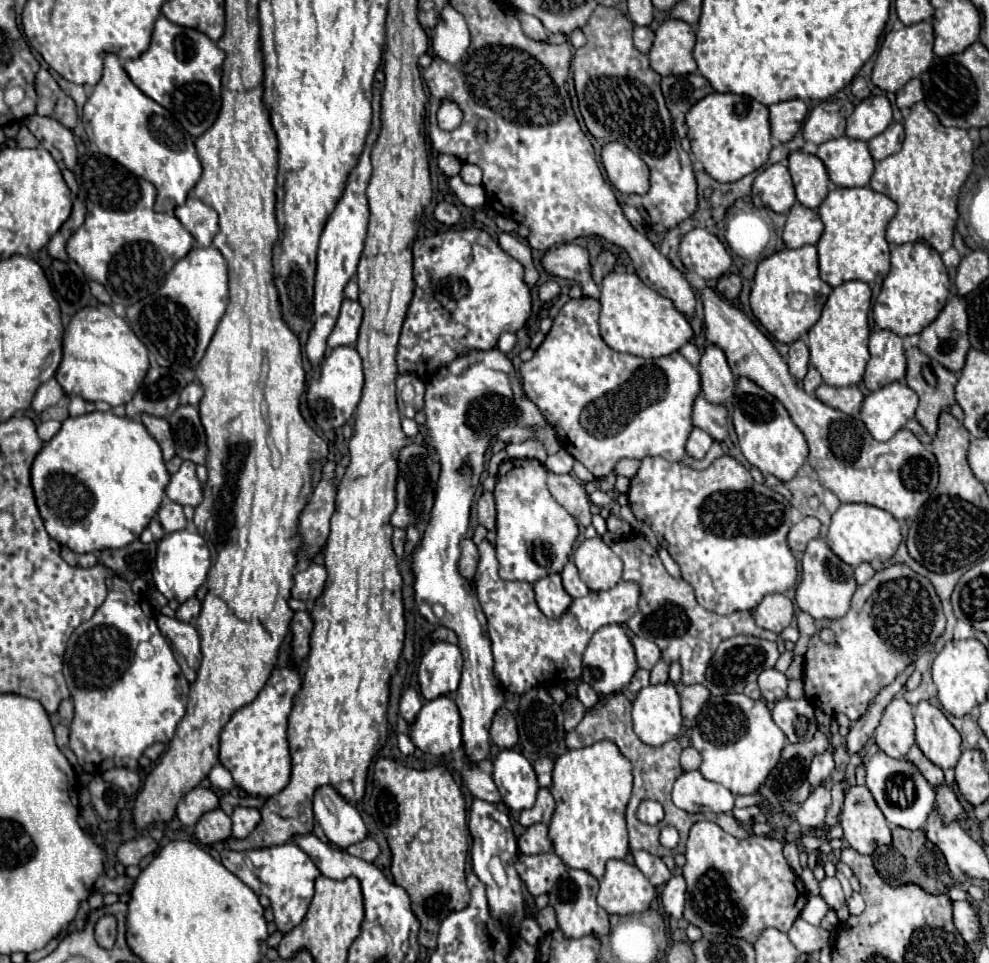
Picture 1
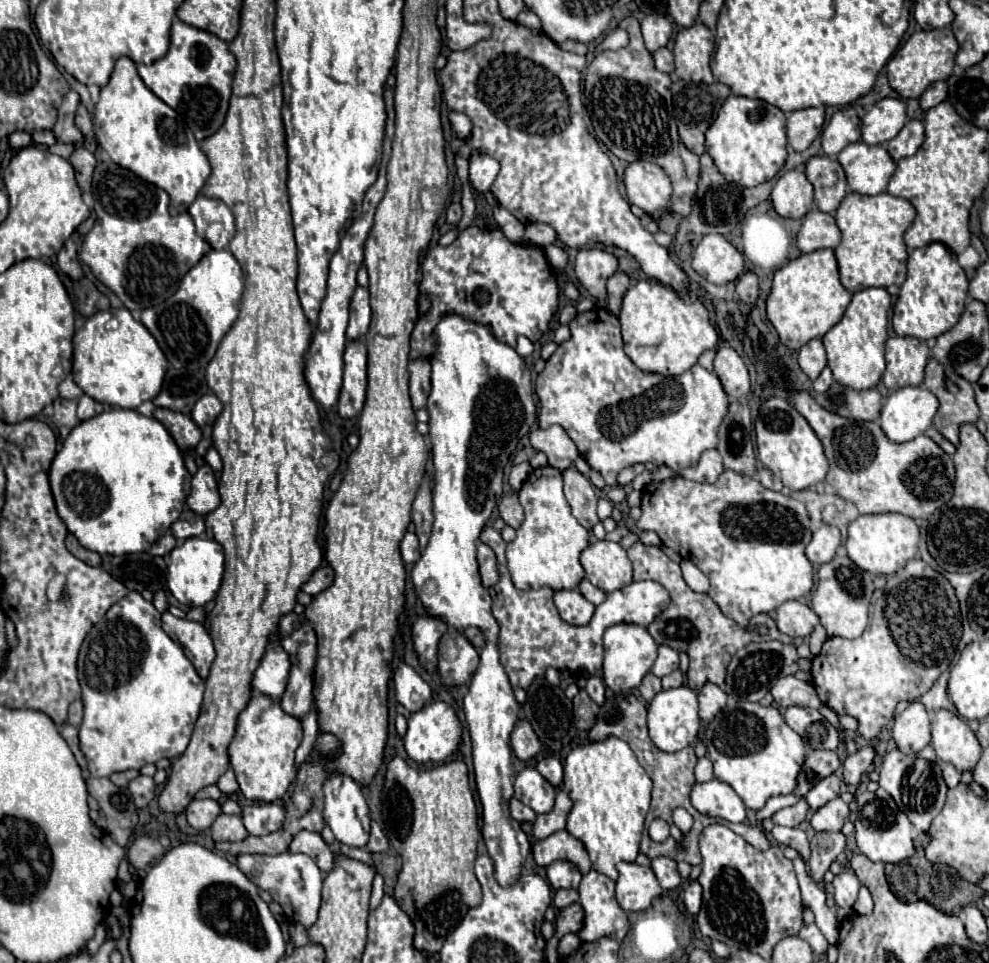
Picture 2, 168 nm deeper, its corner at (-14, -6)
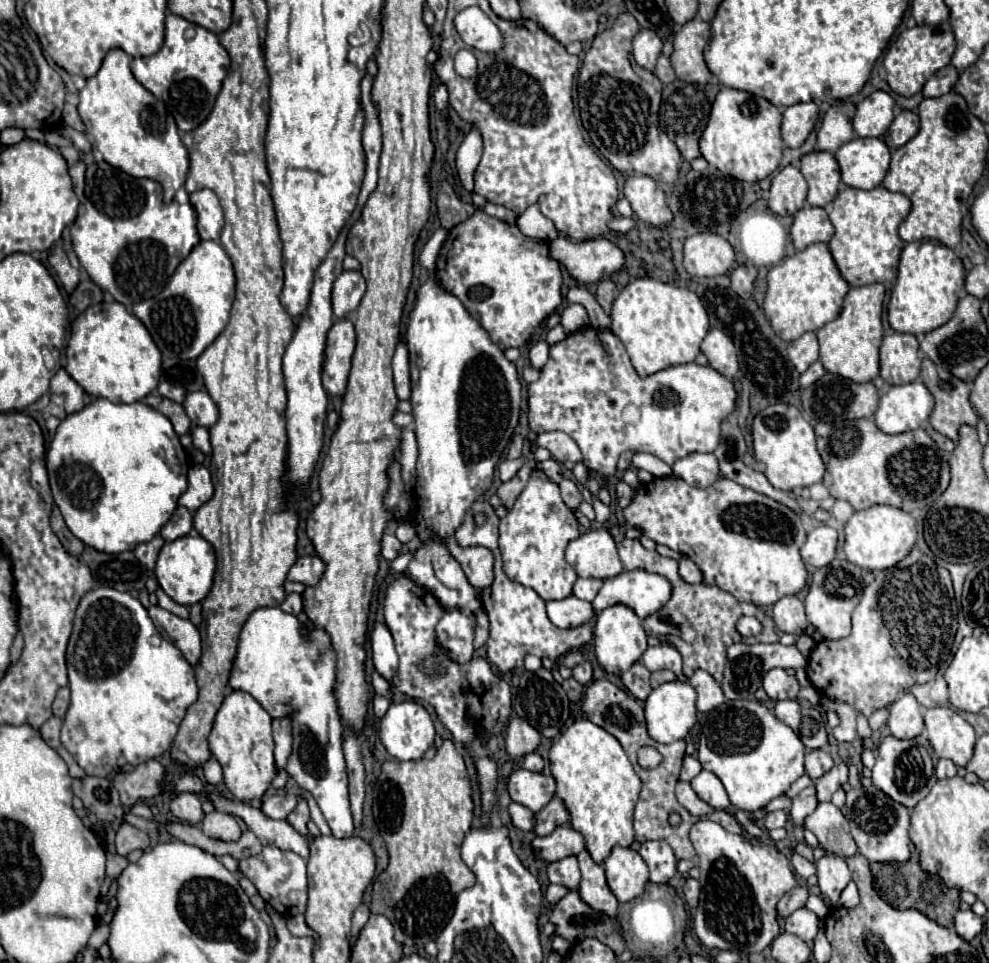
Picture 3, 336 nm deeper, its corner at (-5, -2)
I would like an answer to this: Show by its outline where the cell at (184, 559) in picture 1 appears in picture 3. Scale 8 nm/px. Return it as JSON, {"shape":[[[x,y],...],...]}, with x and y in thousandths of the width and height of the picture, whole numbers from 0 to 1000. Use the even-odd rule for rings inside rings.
{"shape":[[[187,556],[183,560],[177,560],[173,564],[167,564],[161,580],[159,580],[159,589],[157,589],[157,597],[159,603],[163,607],[163,612],[179,626],[191,630],[195,626],[201,626],[207,622],[207,618],[213,612],[215,605],[215,595],[217,595],[217,572],[215,566],[211,562],[207,562],[203,556]]]}

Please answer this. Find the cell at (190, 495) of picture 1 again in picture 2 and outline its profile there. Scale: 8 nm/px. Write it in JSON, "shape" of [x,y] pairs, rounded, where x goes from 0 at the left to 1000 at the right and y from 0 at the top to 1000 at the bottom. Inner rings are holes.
{"shape":[[[206,483],[200,487],[200,491],[194,495],[194,510],[190,514],[190,526],[202,535],[208,535],[216,531],[222,522],[220,514],[220,502],[216,495],[216,489]]]}

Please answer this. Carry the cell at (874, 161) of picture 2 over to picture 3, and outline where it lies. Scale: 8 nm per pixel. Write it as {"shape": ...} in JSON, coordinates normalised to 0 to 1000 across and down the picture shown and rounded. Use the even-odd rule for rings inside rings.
{"shape":[[[865,142],[852,148],[844,165],[850,173],[850,188],[865,196],[885,196],[899,175],[899,153],[893,144]]]}

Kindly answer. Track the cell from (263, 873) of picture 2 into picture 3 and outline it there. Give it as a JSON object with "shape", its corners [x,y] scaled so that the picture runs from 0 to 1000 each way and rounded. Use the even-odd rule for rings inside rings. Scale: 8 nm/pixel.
{"shape":[[[266,880],[262,888],[242,894],[242,907],[256,915],[262,929],[278,942],[286,952],[308,948],[310,942],[310,894],[296,884],[286,884],[282,880]]]}

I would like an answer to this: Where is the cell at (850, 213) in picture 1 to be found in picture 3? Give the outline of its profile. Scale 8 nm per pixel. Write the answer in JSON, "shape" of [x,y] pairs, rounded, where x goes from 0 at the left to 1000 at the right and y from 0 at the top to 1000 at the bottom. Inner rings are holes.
{"shape":[[[852,194],[834,219],[844,236],[844,244],[838,250],[840,265],[850,288],[860,298],[897,294],[907,288],[909,263],[913,259],[907,238],[921,219],[921,211],[915,202],[897,198],[895,194],[885,194],[881,198]]]}

